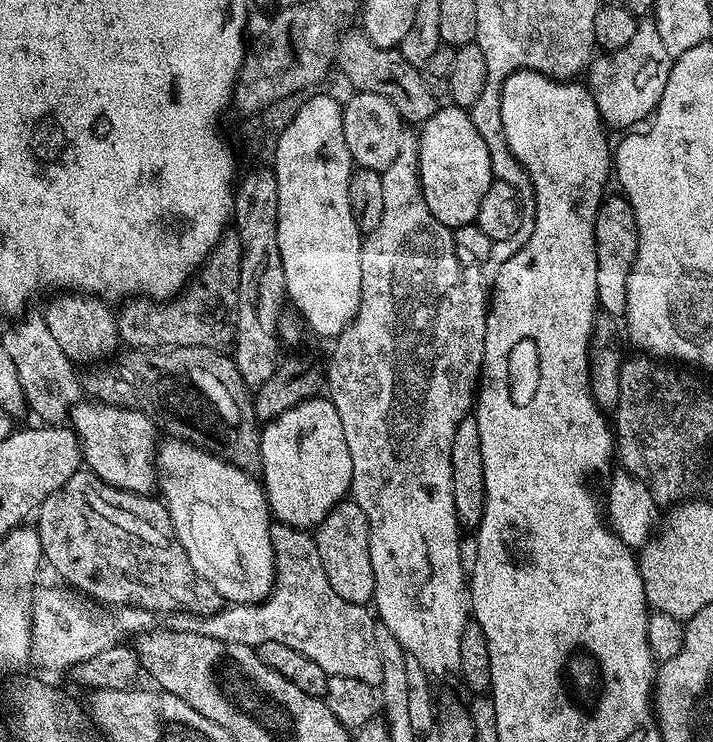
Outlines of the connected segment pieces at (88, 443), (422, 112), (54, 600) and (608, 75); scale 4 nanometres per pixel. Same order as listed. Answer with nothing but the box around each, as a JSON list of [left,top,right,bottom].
[[70,402,158,494],[336,30,438,126],[31,587,153,672],[586,18,673,130]]

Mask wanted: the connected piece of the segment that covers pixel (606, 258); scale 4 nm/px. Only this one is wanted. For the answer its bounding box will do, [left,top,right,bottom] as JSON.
[594,194,640,318]

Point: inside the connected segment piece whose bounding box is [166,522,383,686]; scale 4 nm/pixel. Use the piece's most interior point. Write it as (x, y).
(302, 611)

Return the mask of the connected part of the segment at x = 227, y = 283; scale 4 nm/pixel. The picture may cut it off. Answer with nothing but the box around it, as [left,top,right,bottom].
[116,230,242,350]

